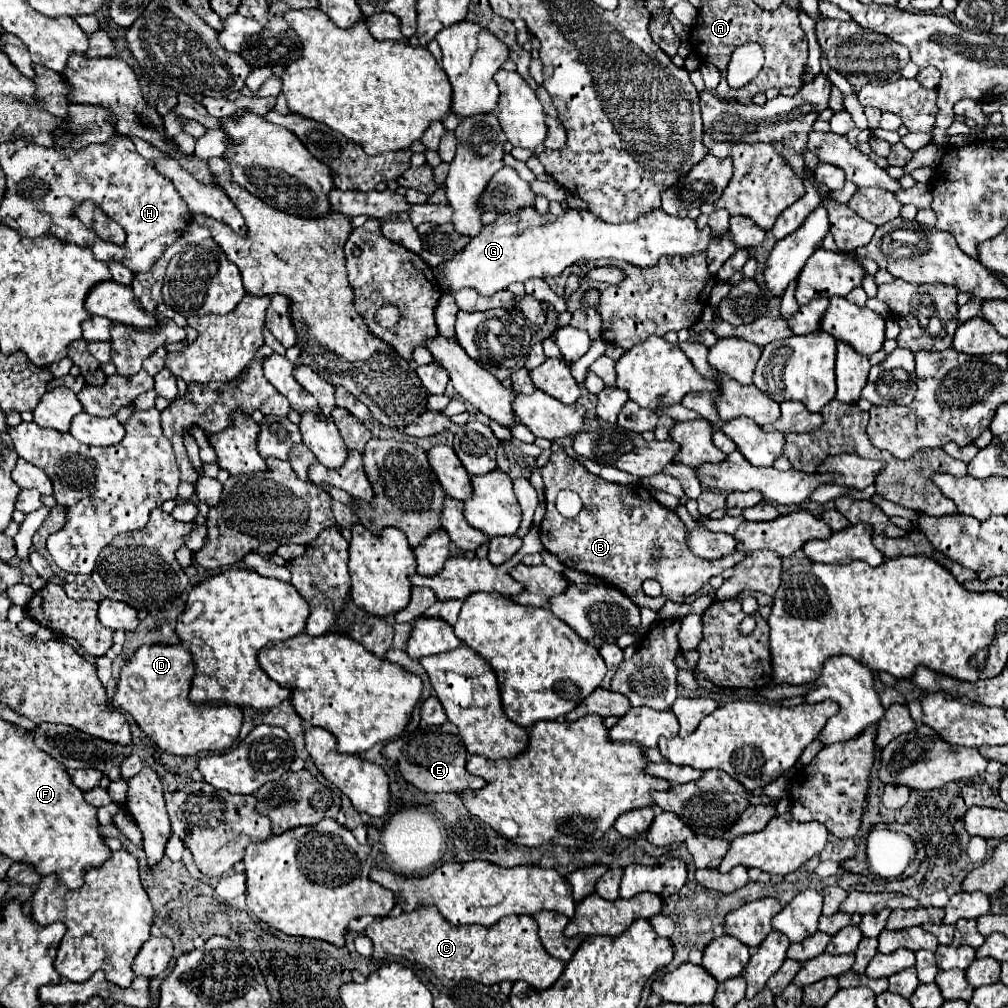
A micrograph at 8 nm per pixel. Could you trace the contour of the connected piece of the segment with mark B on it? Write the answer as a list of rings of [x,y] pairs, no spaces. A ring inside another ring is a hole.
[[[565,451],[553,453],[547,465],[541,469],[541,475],[547,495],[547,515],[541,523],[543,547],[557,555],[567,567],[589,573],[591,577],[617,587],[639,607],[649,607],[653,611],[661,607],[657,597],[647,597],[643,593],[641,583],[645,579],[657,579],[661,583],[661,599],[683,603],[683,597],[697,593],[711,577],[721,575],[725,569],[731,569],[745,559],[745,553],[739,551],[717,561],[699,559],[687,547],[687,529],[675,515],[675,511],[661,507],[653,499],[653,495],[645,491],[643,485],[609,483],[589,473]],[[561,489],[571,489],[579,493],[583,501],[581,513],[573,519],[563,517],[555,509],[555,497]],[[655,551],[661,551],[659,559],[653,557]]]

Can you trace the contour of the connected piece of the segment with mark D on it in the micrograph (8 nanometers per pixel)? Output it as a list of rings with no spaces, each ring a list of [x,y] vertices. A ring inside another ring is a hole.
[[[143,645],[123,665],[111,703],[115,709],[127,711],[161,751],[185,757],[197,753],[225,753],[239,737],[243,723],[241,709],[237,705],[193,705],[187,699],[193,675],[193,657],[183,645]]]

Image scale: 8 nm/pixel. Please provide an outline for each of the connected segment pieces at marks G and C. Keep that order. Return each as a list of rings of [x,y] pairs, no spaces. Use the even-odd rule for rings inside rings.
[[[523,209],[515,217],[499,215],[451,261],[437,265],[433,271],[439,283],[449,291],[471,287],[479,295],[493,295],[515,281],[523,283],[531,277],[555,277],[581,257],[589,261],[619,259],[637,267],[653,267],[663,255],[687,257],[691,253],[703,253],[711,239],[715,239],[711,227],[699,229],[693,219],[671,217],[661,209],[655,209],[633,223],[617,225],[605,223],[591,211],[567,209],[561,217],[553,217],[551,213],[539,215],[535,209]]]
[[[425,905],[411,913],[401,913],[397,917],[375,919],[367,925],[365,935],[373,941],[373,959],[407,959],[429,967],[445,987],[457,987],[461,981],[477,981],[485,985],[501,981],[527,981],[535,989],[551,987],[565,963],[551,957],[539,939],[539,925],[533,917],[511,915],[501,919],[491,929],[481,925],[453,927],[443,919],[437,907]]]

